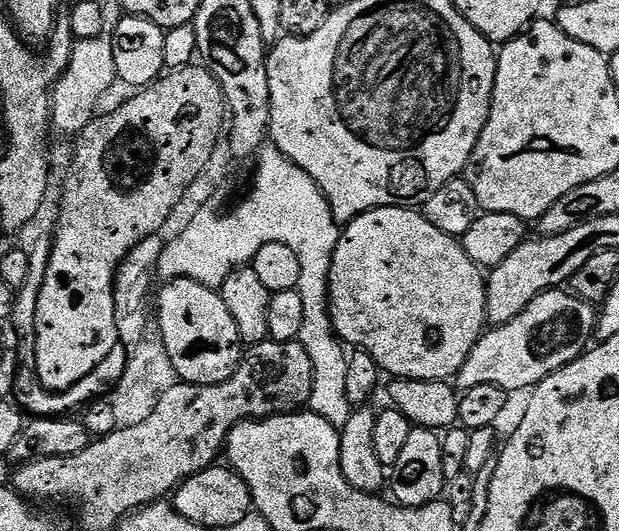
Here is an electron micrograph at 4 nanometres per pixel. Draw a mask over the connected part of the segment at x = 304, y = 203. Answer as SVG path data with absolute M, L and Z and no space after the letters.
M274 143L264 144L257 154L255 163L255 182L252 183L247 198L232 213L227 213L224 217L218 217L215 213L209 213L210 211L199 212L187 229L176 232L172 236L175 238L171 237L161 251L158 276L163 279L188 277L205 287L218 290L236 269L250 266L254 262L257 251L261 251L265 243L285 243L291 250L297 251L297 259L301 259L301 279L298 290L303 294L305 311L308 315L313 315L316 311L328 309L331 264L339 242L340 222L335 220L329 203L317 187L317 183L313 183L313 179L309 179L307 172L297 167L297 163L289 160Z

